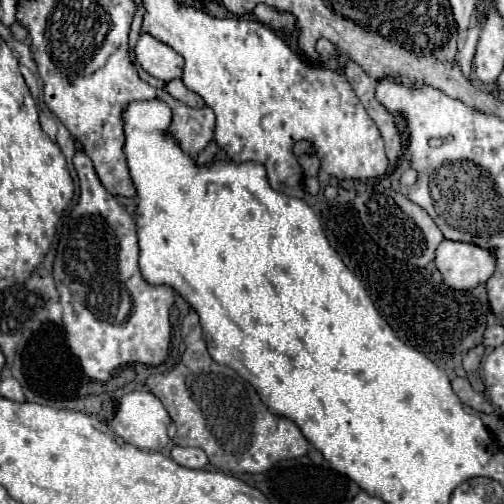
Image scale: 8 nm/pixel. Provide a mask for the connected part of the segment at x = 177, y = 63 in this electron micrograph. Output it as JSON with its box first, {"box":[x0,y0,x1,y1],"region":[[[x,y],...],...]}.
{"box":[137,32,183,82],"region":[[[143,32],[137,42],[137,60],[139,64],[155,78],[169,82],[183,76],[183,58],[165,42]]]}

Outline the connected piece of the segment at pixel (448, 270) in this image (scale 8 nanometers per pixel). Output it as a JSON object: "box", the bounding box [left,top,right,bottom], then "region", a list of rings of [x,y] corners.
{"box":[435,240,495,290],"region":[[[443,240],[437,248],[435,264],[447,286],[469,290],[491,278],[495,272],[495,254],[477,244]]]}

